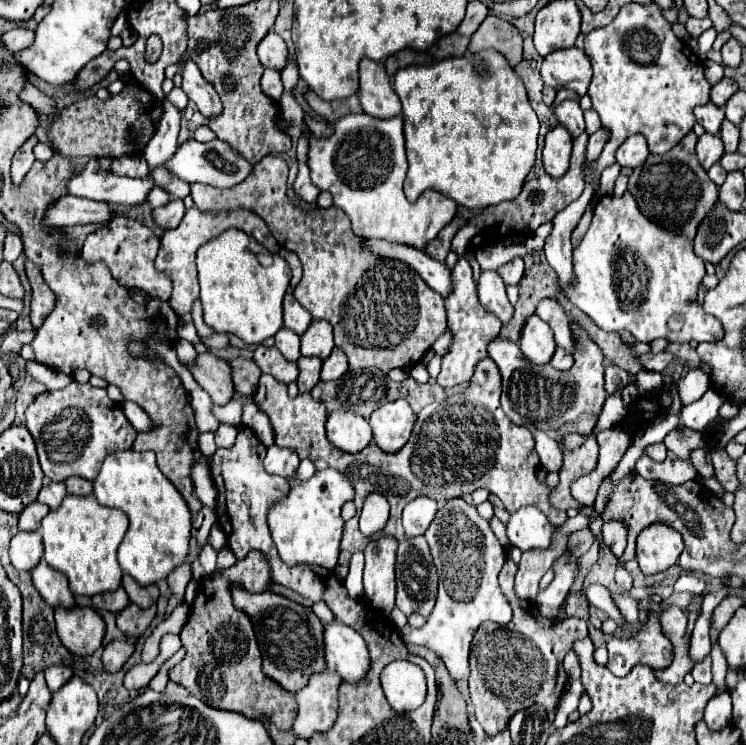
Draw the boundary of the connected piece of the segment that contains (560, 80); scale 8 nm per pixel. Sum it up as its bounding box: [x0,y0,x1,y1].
[540,49,592,97]

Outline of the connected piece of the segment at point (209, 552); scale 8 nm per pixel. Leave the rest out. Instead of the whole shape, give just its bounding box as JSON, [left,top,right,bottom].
[200,543,218,577]

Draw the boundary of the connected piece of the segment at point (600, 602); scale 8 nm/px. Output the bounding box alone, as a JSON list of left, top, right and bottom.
[588,585,626,625]

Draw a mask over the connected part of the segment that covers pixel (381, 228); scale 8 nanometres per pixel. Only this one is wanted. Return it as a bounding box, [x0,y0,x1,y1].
[306,113,456,249]

